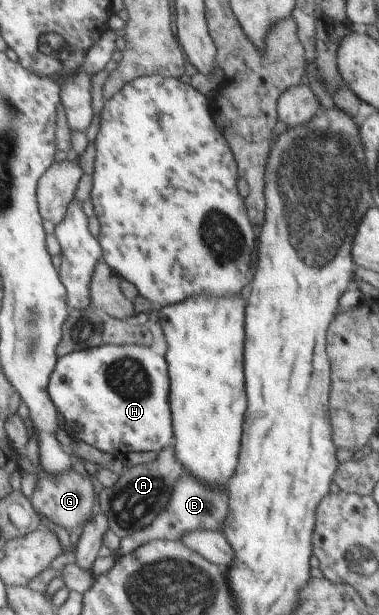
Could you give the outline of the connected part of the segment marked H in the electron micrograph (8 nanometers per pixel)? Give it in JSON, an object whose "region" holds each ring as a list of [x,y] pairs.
{"region":[[[101,342],[96,347],[61,356],[47,391],[63,416],[68,439],[122,460],[135,450],[159,453],[161,448],[174,444],[169,385],[164,356],[149,347]]]}

